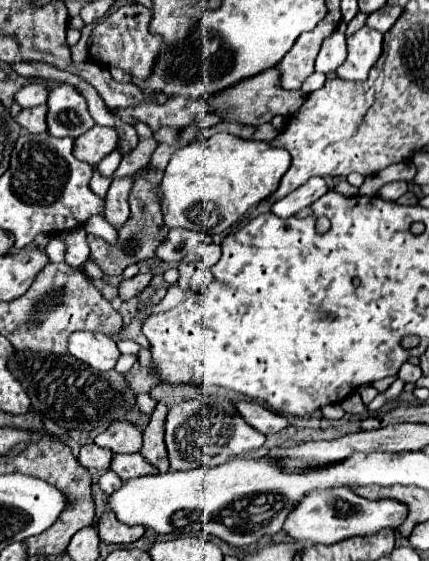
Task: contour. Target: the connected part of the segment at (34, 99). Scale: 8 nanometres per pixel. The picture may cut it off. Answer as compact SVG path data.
M34 82L34 84L28 84L24 88L20 88L16 92L16 102L22 106L22 108L34 108L38 104L46 104L48 100L48 90L44 84L40 82Z

